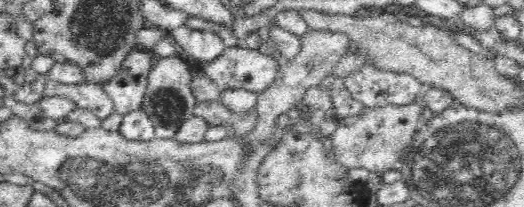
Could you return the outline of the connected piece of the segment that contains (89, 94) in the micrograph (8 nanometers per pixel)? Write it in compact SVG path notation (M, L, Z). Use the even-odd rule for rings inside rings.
M48 78L45 96L69 96L77 102L77 107L90 111L101 120L107 119L114 112L113 101L103 92L103 87L97 84L65 84Z

